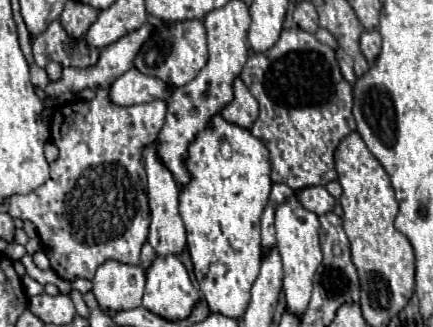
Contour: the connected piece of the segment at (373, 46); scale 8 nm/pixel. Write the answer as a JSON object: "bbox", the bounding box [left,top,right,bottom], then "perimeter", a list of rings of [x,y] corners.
{"bbox":[359,30,381,64],"perimeter":[[[363,30],[359,42],[361,42],[361,52],[363,52],[363,56],[365,56],[367,62],[371,64],[371,62],[377,58],[377,54],[379,54],[379,46],[381,46],[381,36],[379,36],[379,32],[377,32],[377,30]]]}

